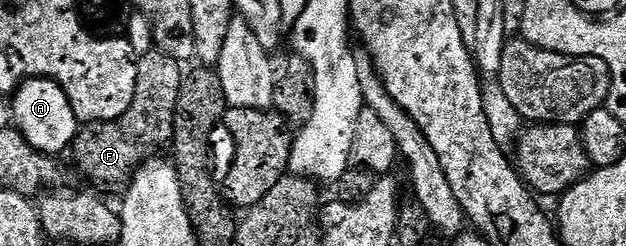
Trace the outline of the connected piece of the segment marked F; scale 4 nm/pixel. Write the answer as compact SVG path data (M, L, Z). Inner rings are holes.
M152 49L138 56L137 62L137 89L133 105L123 118L113 123L80 126L75 136L75 163L80 173L95 183L108 183L111 187L126 184L144 163L156 158L159 150L175 138L175 110L185 78L185 71L179 68L180 60Z

